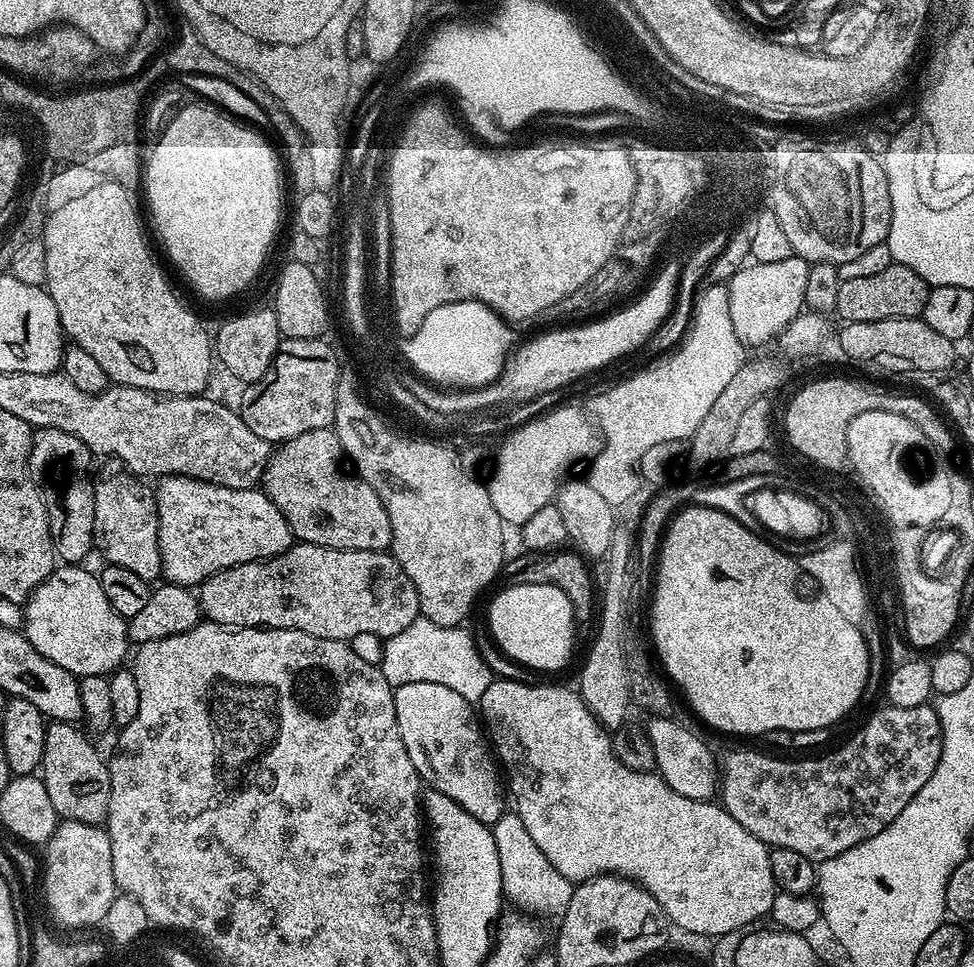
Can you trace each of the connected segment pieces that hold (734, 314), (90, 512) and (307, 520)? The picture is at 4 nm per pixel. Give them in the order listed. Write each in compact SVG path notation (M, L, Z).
M791 256L783 262L752 262L740 268L727 281L728 297L730 298L730 320L734 322L734 332L746 346L752 344L768 344L777 339L780 333L787 328L795 316L799 316L804 308L804 295L806 294L806 274L809 270L808 261L801 256Z
M37 428L32 434L28 466L48 511L50 538L64 564L80 564L94 548L95 502L93 477L88 467L94 453L74 434L57 428Z
M335 427L298 434L298 438L284 441L271 453L263 472L262 491L272 499L274 506L278 506L278 510L282 510L297 541L351 552L382 552L391 549L390 514L386 514L386 506L382 506L382 498L378 498L376 491L366 481L349 471L346 464L344 469L343 463L345 461L342 459Z

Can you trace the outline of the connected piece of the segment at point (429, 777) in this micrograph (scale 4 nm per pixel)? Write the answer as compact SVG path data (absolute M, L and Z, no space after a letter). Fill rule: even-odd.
M406 682L406 686L395 689L395 694L398 734L402 734L406 754L410 754L421 781L431 791L454 798L478 822L496 824L506 813L506 788L477 709L462 694L454 694L447 682Z

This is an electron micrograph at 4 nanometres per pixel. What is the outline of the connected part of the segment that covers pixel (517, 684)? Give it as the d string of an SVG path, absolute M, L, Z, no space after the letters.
M496 678L493 679L492 685L486 690L486 694L482 694L482 698L478 702L478 712L482 717L483 727L490 737L491 747L506 773L507 791L510 793L511 799L512 796L516 799L514 812L520 816L523 825L534 838L534 843L538 845L539 850L542 850L545 854L547 861L566 879L579 882L593 880L596 876L614 875L634 880L656 899L658 906L662 906L662 910L668 915L669 921L675 927L711 938L728 936L731 932L736 931L736 933L739 933L741 930L755 925L752 924L755 920L760 920L763 916L765 919L771 913L772 903L778 889L774 882L774 874L770 870L770 858L768 857L770 849L768 845L758 838L754 838L754 834L750 834L750 830L746 830L746 826L734 822L734 818L730 818L728 811L719 803L712 800L682 798L682 794L670 790L670 786L666 786L666 782L655 771L639 772L624 766L612 749L612 737L609 729L597 720L579 691L572 689L571 692L570 689L559 688L556 684L523 684L520 680L500 680L500 678Z

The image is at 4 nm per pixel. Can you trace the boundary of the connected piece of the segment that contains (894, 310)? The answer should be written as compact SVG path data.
M893 263L886 266L886 270L878 274L869 274L862 278L846 278L840 281L838 286L838 306L835 310L837 317L841 316L844 324L853 324L854 322L882 322L883 320L915 320L923 317L926 298L930 291L930 286L910 266L902 266Z

